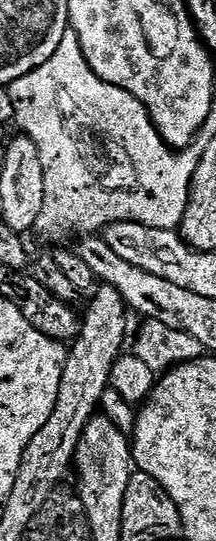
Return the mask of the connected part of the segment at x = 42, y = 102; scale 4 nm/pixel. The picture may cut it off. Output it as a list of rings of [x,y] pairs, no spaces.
[[[73,29],[66,32],[64,41],[60,41],[60,49],[56,49],[56,53],[52,53],[52,57],[48,57],[48,61],[44,61],[44,65],[32,69],[30,75],[18,79],[16,103],[16,123],[19,123],[26,130],[23,132],[37,145],[44,169],[50,167],[50,219],[58,219],[58,223],[66,223],[66,226],[62,229],[63,232],[102,233],[111,223],[143,223],[149,227],[164,229],[165,231],[181,228],[182,218],[190,196],[190,186],[198,168],[199,152],[197,150],[194,152],[194,149],[177,151],[175,148],[170,147],[162,139],[161,133],[158,132],[158,126],[154,124],[154,120],[150,117],[150,112],[147,111],[146,106],[138,98],[116,85],[104,82],[90,68],[82,52],[78,35]]]

